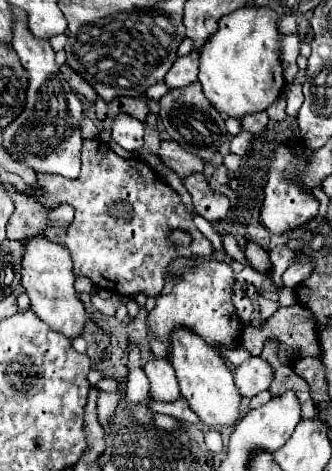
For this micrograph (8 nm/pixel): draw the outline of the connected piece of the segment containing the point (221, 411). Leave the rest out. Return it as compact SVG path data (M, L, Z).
M178 330L172 336L172 352L170 364L176 370L176 378L180 384L180 392L188 400L188 406L198 414L198 418L210 428L234 428L240 418L242 396L238 386L234 384L234 372L224 362L224 358L210 348L202 338L192 332Z

